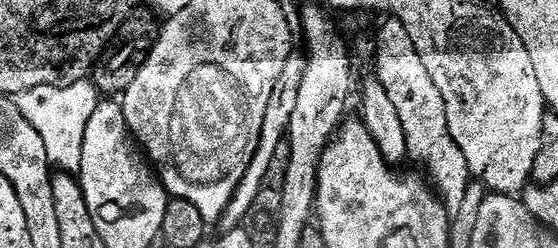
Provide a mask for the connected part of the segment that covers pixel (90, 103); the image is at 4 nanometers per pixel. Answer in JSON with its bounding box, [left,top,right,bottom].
[17,79,101,173]

